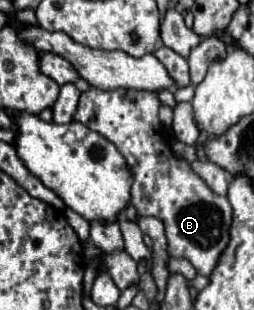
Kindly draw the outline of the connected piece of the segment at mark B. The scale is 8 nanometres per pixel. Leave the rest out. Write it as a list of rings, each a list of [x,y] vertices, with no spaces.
[[[90,88],[82,92],[74,120],[108,138],[128,160],[134,178],[130,202],[140,216],[154,216],[164,222],[168,254],[174,258],[186,258],[198,274],[208,276],[214,270],[214,264],[218,264],[218,252],[226,248],[232,220],[230,202],[224,196],[214,194],[186,161],[174,155],[162,139],[158,108],[160,98],[154,92]]]

